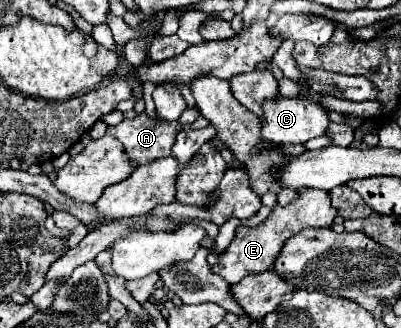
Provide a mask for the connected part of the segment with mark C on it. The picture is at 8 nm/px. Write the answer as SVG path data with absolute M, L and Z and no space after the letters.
M277 97L265 101L261 117L261 139L277 145L305 143L325 133L329 117L319 103Z

